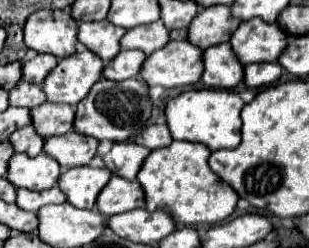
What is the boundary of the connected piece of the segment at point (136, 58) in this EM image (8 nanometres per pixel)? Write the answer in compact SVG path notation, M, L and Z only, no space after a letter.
M122 49L102 71L102 75L106 79L112 79L112 81L124 81L124 79L130 79L130 77L136 77L142 69L146 61L146 55L132 49Z

